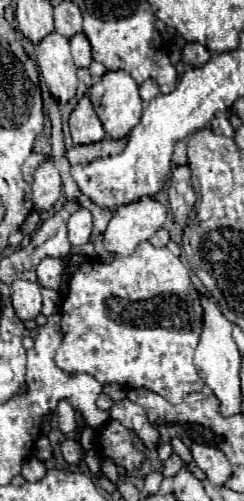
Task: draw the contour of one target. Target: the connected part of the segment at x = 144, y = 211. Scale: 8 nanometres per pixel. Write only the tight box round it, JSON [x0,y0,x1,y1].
[105,197,167,255]

